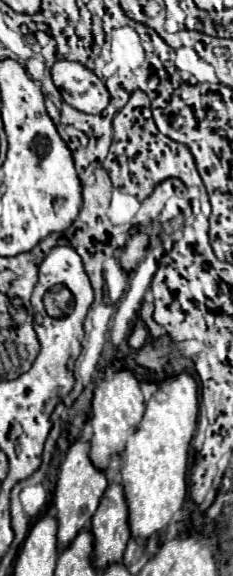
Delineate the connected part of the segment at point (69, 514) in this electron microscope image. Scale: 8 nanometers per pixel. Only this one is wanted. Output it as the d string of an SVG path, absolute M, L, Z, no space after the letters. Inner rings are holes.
M76 442L70 446L60 474L58 474L58 484L56 484L56 492L54 492L54 506L56 506L56 522L58 522L58 546L64 550L72 544L72 540L84 530L86 522L92 520L104 490L108 488L106 482L106 474L96 470L94 464L88 458L88 450L90 444L88 442Z

